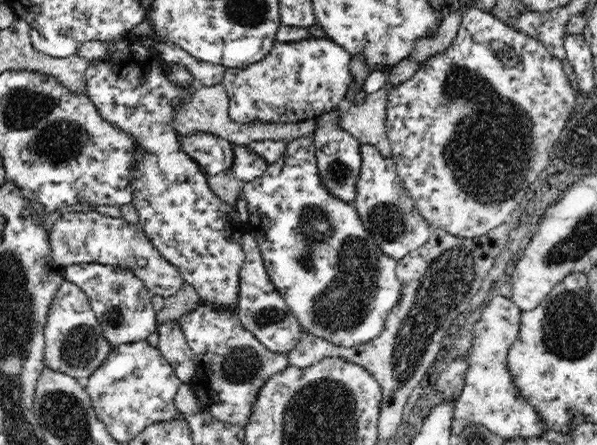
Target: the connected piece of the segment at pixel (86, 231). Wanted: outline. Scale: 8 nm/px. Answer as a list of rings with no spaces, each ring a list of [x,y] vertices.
[[[97,211],[88,213],[64,213],[56,219],[49,231],[49,244],[52,257],[60,267],[79,263],[102,263],[131,271],[140,278],[153,296],[172,297],[182,289],[185,282],[176,266],[152,245],[139,224],[124,218],[112,218]]]

